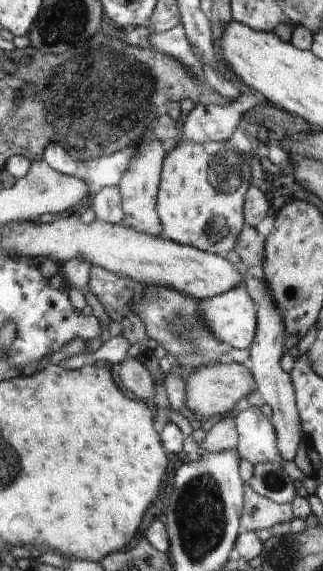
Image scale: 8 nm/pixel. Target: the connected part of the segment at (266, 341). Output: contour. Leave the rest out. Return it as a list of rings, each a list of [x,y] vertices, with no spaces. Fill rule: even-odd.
[[[248,273],[246,287],[249,287],[249,294],[256,303],[257,310],[257,338],[247,349],[250,361],[252,361],[254,389],[260,392],[262,399],[272,409],[272,424],[276,432],[277,448],[280,457],[284,461],[294,461],[298,445],[302,442],[304,431],[301,426],[299,413],[295,400],[295,389],[292,385],[292,378],[282,370],[280,360],[286,354],[284,339],[287,335],[282,316],[277,312],[273,299],[269,296],[269,290],[264,279],[253,277]]]

